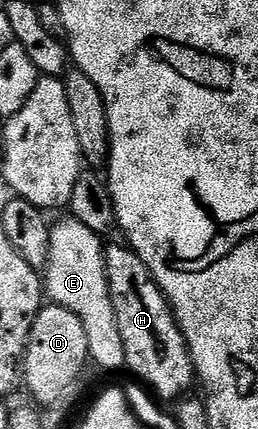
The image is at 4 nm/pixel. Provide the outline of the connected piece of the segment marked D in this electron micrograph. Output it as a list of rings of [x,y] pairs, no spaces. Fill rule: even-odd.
[[[49,303],[41,307],[32,323],[28,335],[28,347],[24,350],[22,361],[22,384],[33,396],[37,405],[43,406],[54,402],[58,394],[69,391],[72,383],[84,372],[84,367],[89,367],[88,347],[86,346],[86,329],[82,322],[70,310],[59,308],[58,305]]]

